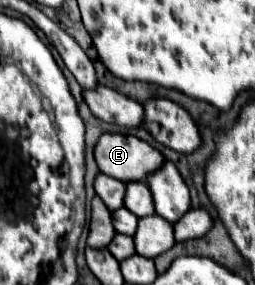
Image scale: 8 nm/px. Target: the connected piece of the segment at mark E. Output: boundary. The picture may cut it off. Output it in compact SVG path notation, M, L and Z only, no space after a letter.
M104 133L94 147L94 159L100 173L108 177L132 177L118 179L124 183L142 181L150 169L158 169L164 161L162 153L146 141L120 133Z

